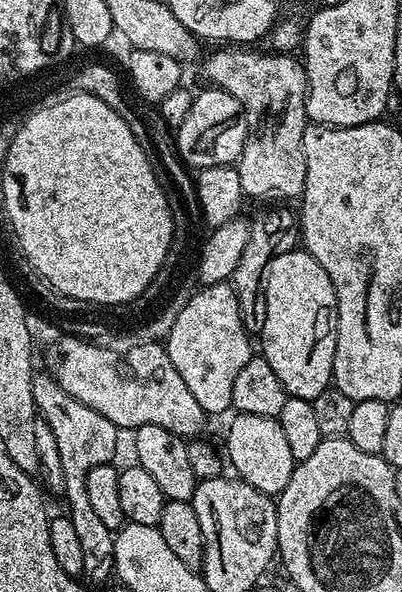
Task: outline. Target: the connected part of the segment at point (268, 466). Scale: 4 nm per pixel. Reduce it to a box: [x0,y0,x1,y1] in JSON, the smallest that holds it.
[225,413,297,496]

